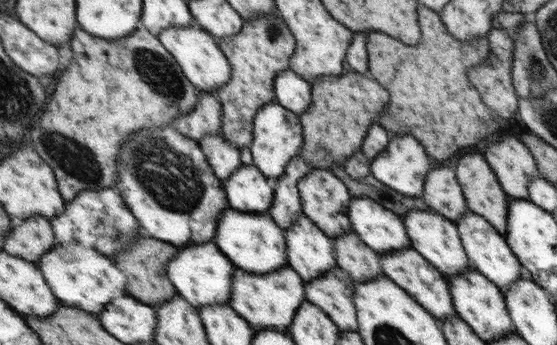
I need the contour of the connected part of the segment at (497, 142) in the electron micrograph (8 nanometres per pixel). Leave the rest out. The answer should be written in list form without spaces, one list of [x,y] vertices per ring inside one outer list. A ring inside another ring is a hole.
[[[501,132],[499,137],[487,142],[483,157],[490,162],[495,177],[506,190],[507,195],[515,199],[528,200],[528,185],[535,179],[533,155],[524,142],[519,143],[515,137]]]

